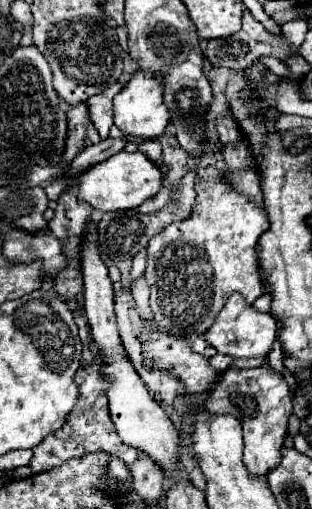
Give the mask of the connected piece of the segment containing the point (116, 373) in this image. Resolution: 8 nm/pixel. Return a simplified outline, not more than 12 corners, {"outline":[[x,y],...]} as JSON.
{"outline":[[89,226],[81,270],[109,414],[173,474],[179,432],[123,348],[113,282]]}

